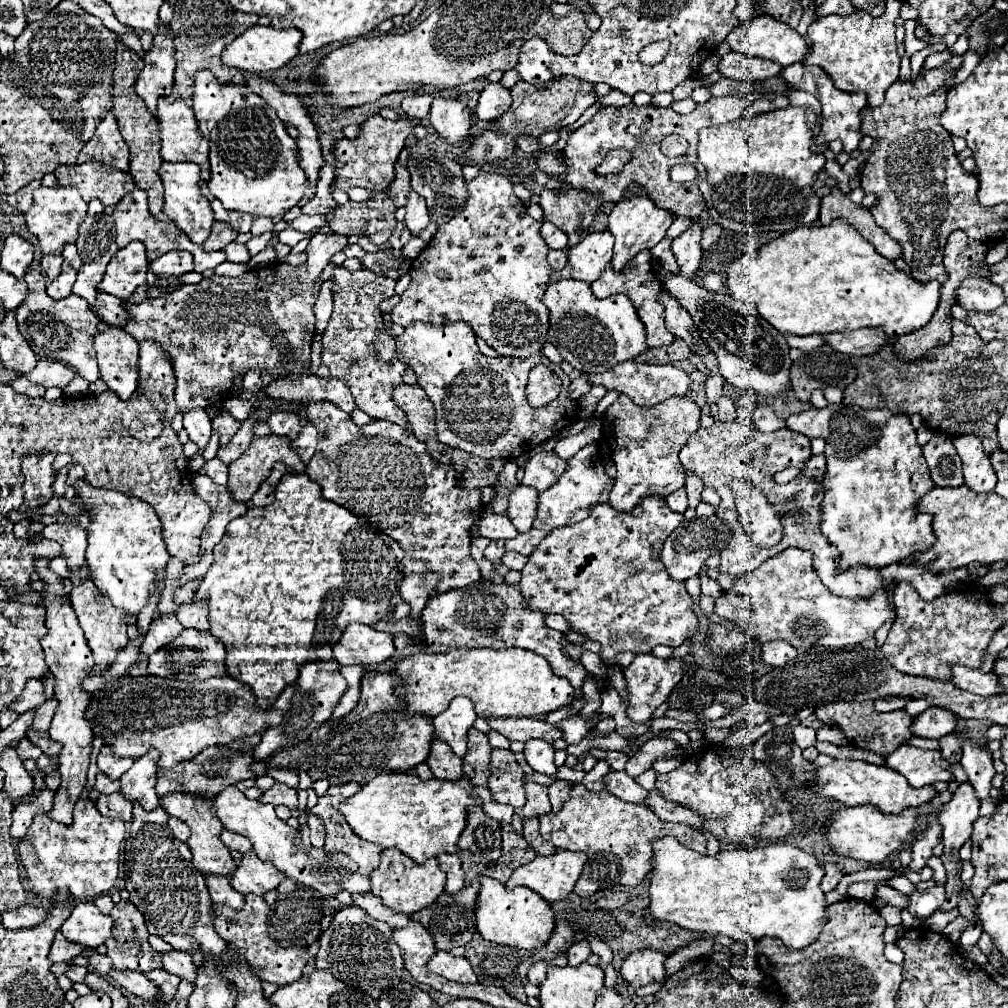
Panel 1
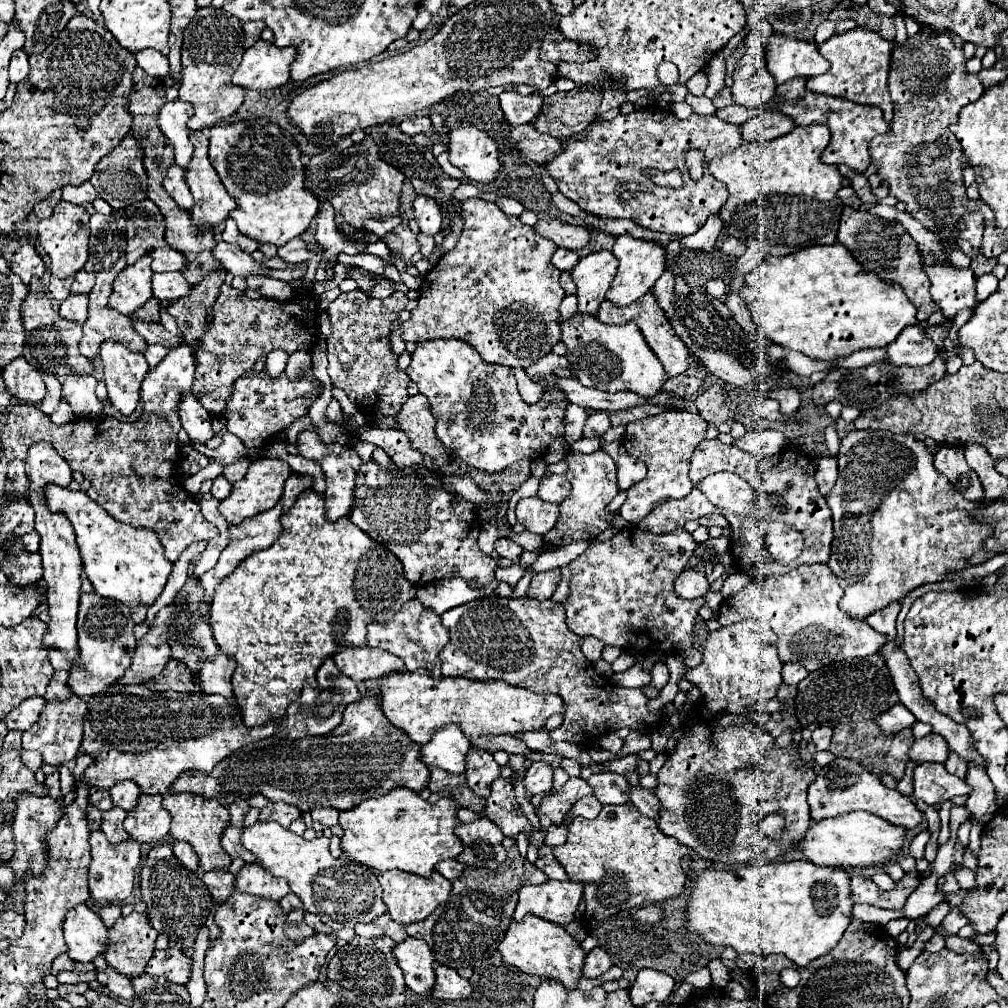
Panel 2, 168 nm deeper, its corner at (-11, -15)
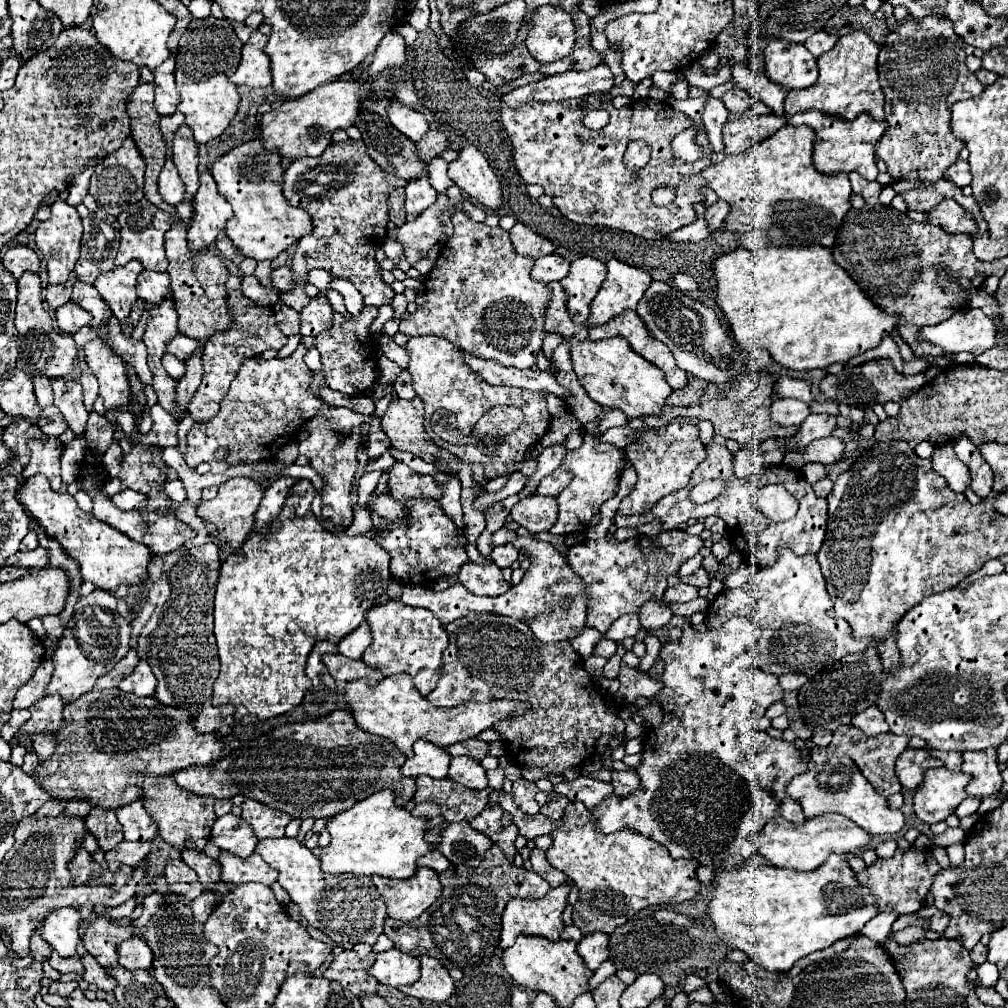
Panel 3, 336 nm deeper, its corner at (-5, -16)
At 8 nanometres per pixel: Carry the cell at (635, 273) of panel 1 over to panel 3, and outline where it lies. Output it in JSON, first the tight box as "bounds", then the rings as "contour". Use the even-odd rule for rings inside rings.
{"bounds":[589,310,687,388],"contour":[[[627,310],[607,324],[589,326],[591,340],[603,340],[613,336],[623,336],[637,354],[661,368],[671,388],[683,388],[687,384],[687,374],[675,364],[671,350],[665,344],[659,344],[659,340],[655,340],[647,332],[647,326],[643,324],[643,320],[639,320],[639,314],[635,310]]]}

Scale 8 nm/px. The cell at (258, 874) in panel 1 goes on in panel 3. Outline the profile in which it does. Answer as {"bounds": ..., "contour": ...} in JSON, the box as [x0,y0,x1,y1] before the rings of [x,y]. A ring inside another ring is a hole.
{"bounds":[219,852,279,886],"contour":[[[221,852],[219,864],[223,868],[221,880],[233,886],[239,886],[245,882],[259,882],[265,886],[273,886],[279,874],[271,866],[267,866],[259,854],[251,854],[249,858],[243,860],[231,852]]]}

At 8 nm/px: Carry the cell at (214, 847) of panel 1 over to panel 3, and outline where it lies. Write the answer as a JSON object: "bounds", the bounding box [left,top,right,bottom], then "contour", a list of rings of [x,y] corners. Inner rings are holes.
{"bounds":[139,776,217,852],"contour":[[[167,776],[167,778],[145,778],[139,782],[139,786],[143,788],[143,796],[145,796],[143,806],[145,806],[147,814],[153,818],[153,822],[159,826],[159,836],[177,850],[187,848],[187,842],[191,842],[191,844],[195,844],[197,852],[203,852],[205,844],[209,842],[211,828],[217,820],[217,816],[213,812],[215,798],[191,794],[191,792],[179,788],[171,776]]]}

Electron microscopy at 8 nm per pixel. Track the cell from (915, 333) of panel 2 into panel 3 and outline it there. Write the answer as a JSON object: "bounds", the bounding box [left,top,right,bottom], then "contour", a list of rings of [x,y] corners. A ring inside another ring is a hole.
{"bounds":[919,308,995,354],"contour":[[[963,308],[963,310],[955,312],[955,316],[951,316],[949,320],[945,320],[937,326],[921,328],[919,338],[945,350],[945,354],[957,354],[963,350],[971,352],[971,354],[979,354],[979,352],[983,352],[995,344],[995,326],[993,326],[991,318],[983,314],[981,308]]]}

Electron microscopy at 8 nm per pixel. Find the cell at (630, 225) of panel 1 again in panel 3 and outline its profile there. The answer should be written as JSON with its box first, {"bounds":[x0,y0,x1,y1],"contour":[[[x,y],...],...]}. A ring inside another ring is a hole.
{"bounds":[587,258,651,324],"contour":[[[611,258],[607,262],[607,278],[591,302],[591,316],[587,324],[605,324],[623,310],[635,310],[651,280],[649,272]]]}

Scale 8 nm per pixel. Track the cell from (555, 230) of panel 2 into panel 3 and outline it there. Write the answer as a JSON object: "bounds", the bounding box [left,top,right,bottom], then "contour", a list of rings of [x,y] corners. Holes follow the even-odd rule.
{"bounds":[509,222,557,258],"contour":[[[517,222],[509,234],[511,234],[511,240],[515,244],[515,252],[525,254],[525,256],[541,258],[541,256],[555,252],[555,248],[557,248],[557,244],[553,240],[539,236],[537,232],[533,232],[529,226],[525,226],[521,222]]]}

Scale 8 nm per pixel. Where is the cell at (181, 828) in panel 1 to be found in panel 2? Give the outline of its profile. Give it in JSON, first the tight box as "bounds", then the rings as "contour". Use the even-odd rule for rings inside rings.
{"bounds":[173,841,199,873],"contour":[[[181,841],[173,843],[173,855],[179,859],[179,863],[181,863],[185,869],[189,869],[191,873],[197,873],[197,869],[199,869],[199,859],[197,859],[195,851],[193,851],[187,843],[181,843]]]}

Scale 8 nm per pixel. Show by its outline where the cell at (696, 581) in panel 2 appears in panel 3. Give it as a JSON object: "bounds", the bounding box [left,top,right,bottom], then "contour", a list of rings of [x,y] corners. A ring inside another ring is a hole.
{"bounds":[665,584,699,602],"contour":[[[677,584],[677,586],[671,586],[665,590],[665,600],[667,602],[689,602],[689,600],[695,600],[699,594],[699,590],[695,586],[689,586],[689,584]]]}

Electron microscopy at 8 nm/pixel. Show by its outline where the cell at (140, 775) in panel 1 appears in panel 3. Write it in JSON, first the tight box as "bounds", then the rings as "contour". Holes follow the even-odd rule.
{"bounds":[105,840,153,870],"contour":[[[123,840],[119,846],[115,846],[113,850],[109,850],[105,854],[107,862],[109,862],[109,868],[111,870],[117,870],[121,864],[127,864],[127,866],[137,866],[139,862],[143,862],[143,858],[149,854],[149,848],[151,848],[153,840],[145,840],[145,842],[129,842],[129,840]]]}

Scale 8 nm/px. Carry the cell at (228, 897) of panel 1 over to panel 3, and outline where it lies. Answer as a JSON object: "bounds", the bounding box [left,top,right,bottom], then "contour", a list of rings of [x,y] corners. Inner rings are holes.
{"bounds":[181,848,221,890],"contour":[[[187,848],[181,852],[183,862],[193,868],[199,876],[199,882],[203,884],[205,890],[215,890],[217,884],[221,882],[221,864],[201,852],[197,852],[195,848]]]}

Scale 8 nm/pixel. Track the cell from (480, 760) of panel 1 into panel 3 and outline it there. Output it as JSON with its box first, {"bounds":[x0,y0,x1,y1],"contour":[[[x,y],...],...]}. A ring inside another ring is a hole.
{"bounds":[449,756,487,790],"contour":[[[459,756],[459,758],[451,760],[449,778],[471,790],[487,788],[485,770],[481,768],[481,764],[477,760],[469,760],[467,756]]]}

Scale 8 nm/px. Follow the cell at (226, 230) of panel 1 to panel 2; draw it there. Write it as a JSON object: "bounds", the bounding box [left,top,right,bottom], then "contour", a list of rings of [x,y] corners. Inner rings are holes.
{"bounds":[167,271,227,347],"contour":[[[213,271],[207,279],[203,279],[187,297],[181,297],[169,303],[167,311],[175,317],[181,333],[185,335],[185,345],[197,347],[213,321],[213,303],[219,295],[221,285],[225,283],[227,271]]]}

